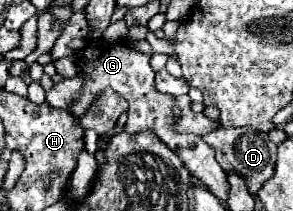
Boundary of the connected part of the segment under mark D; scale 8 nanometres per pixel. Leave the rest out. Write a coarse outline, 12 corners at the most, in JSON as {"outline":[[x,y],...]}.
{"outline":[[216,128],[202,136],[224,170],[250,190],[274,174],[276,144],[264,132]]}

